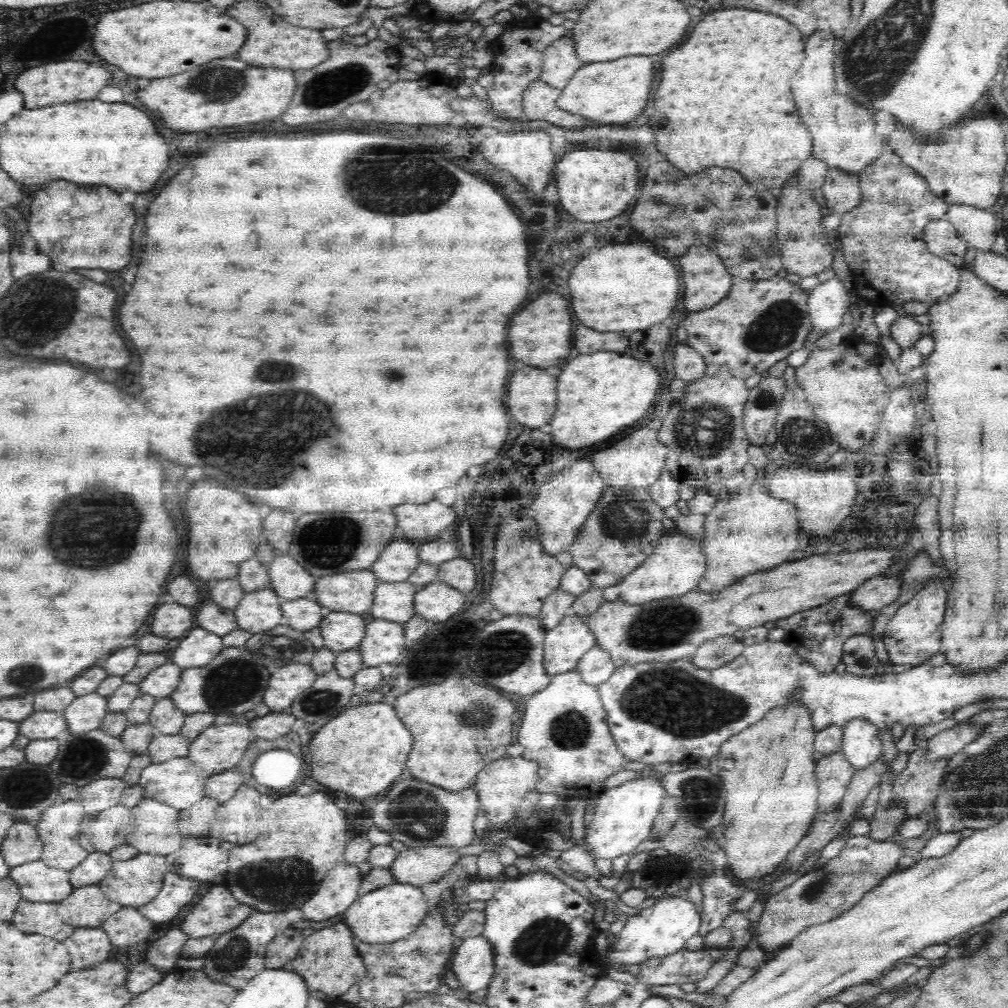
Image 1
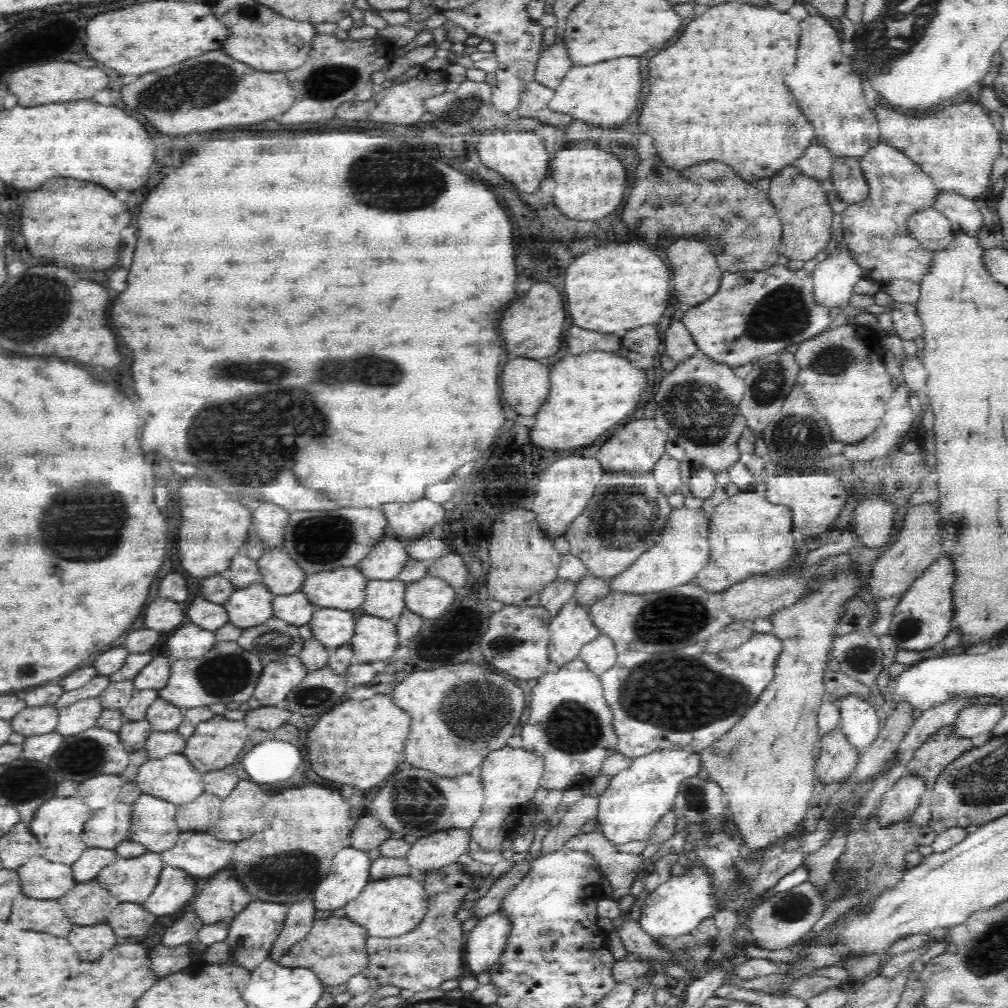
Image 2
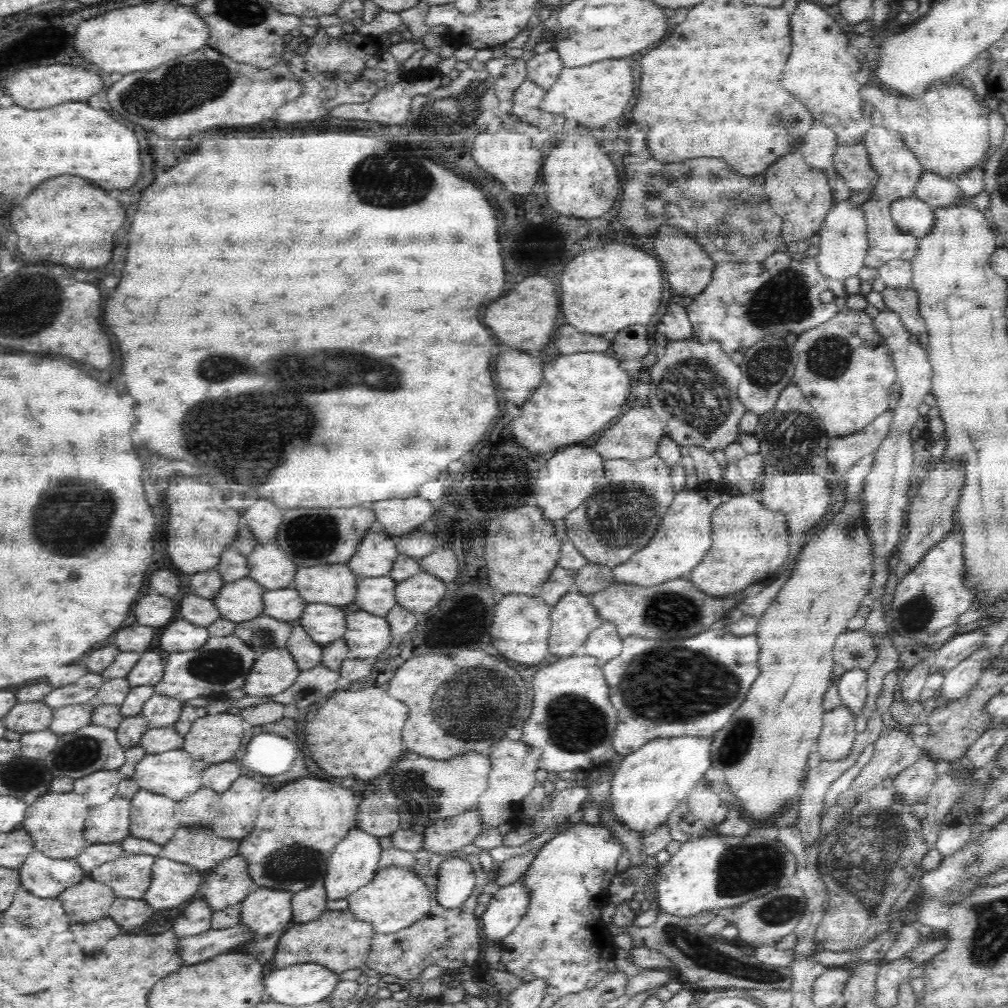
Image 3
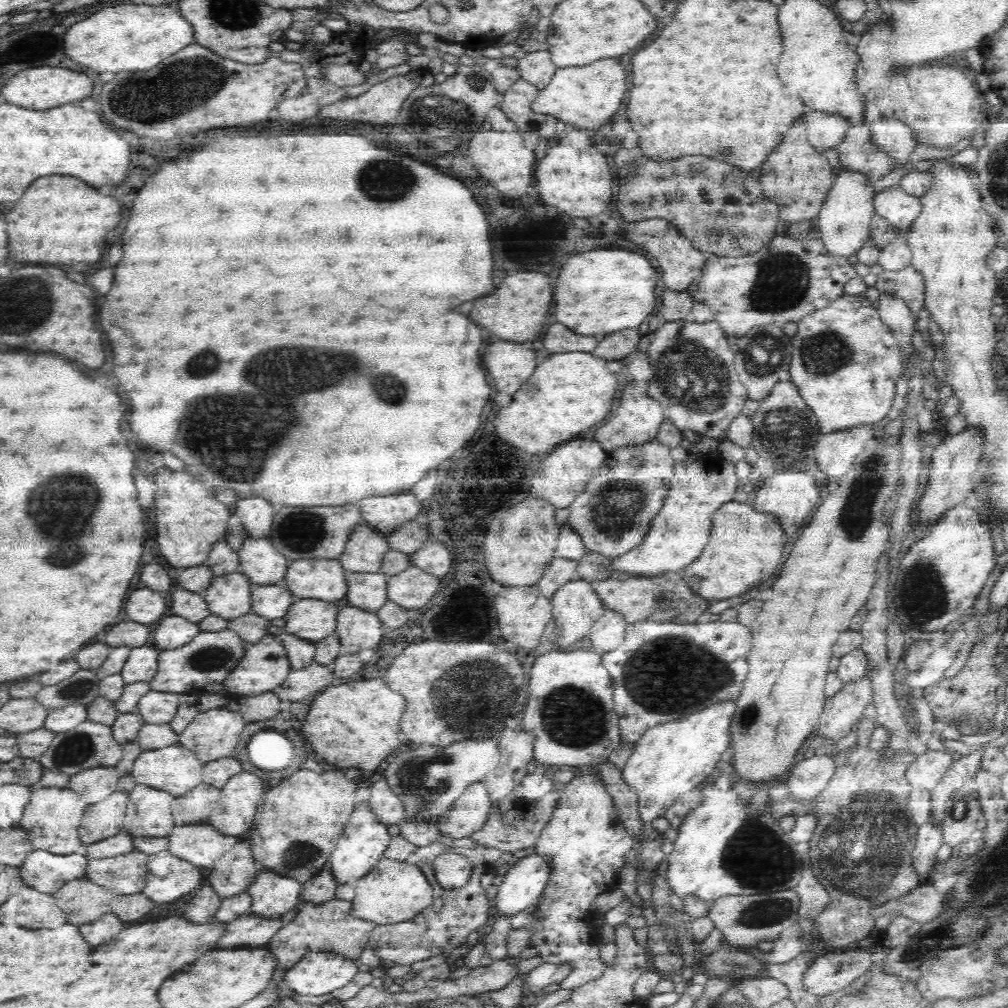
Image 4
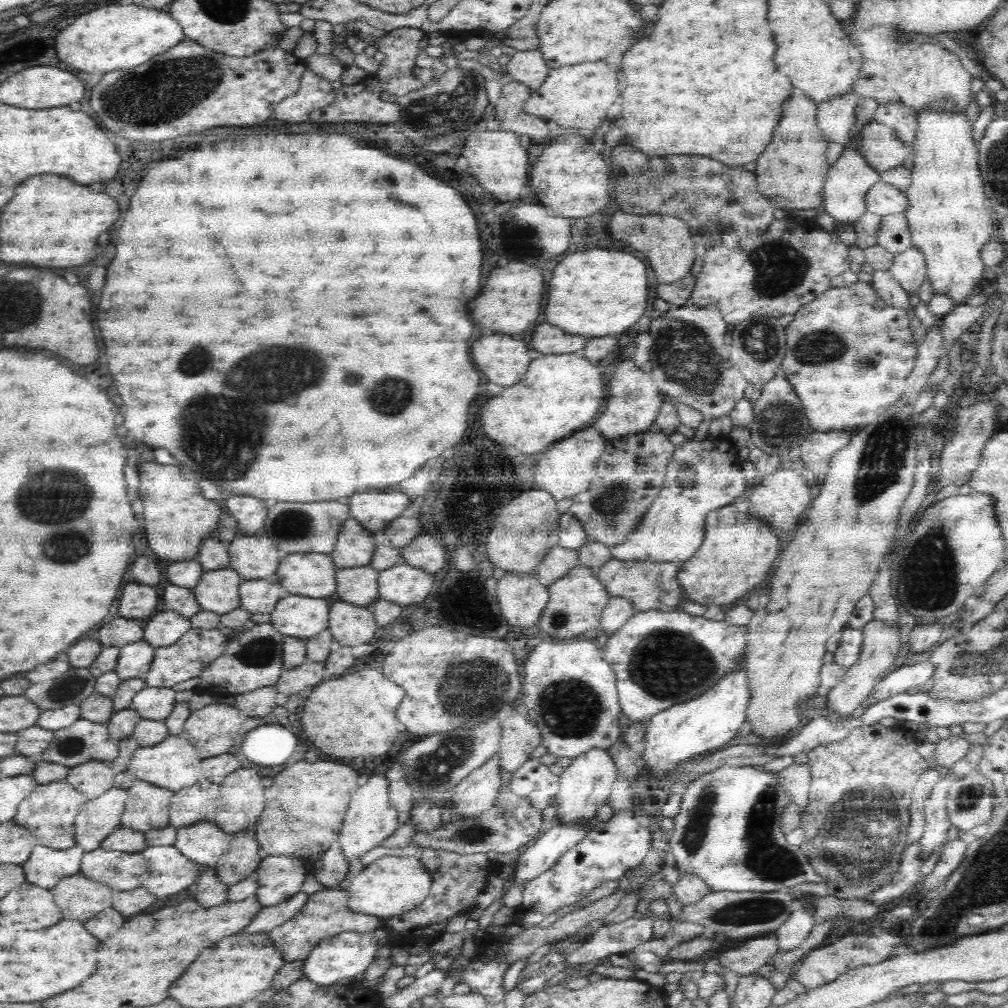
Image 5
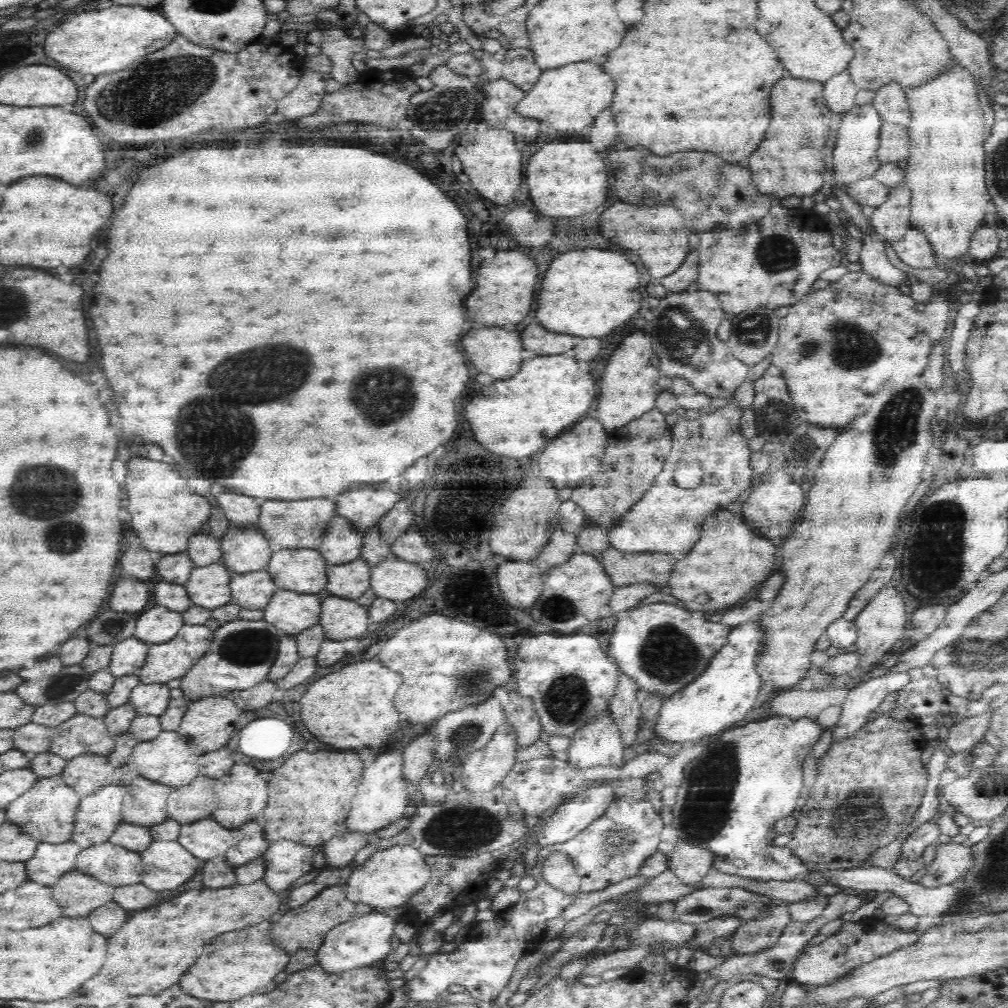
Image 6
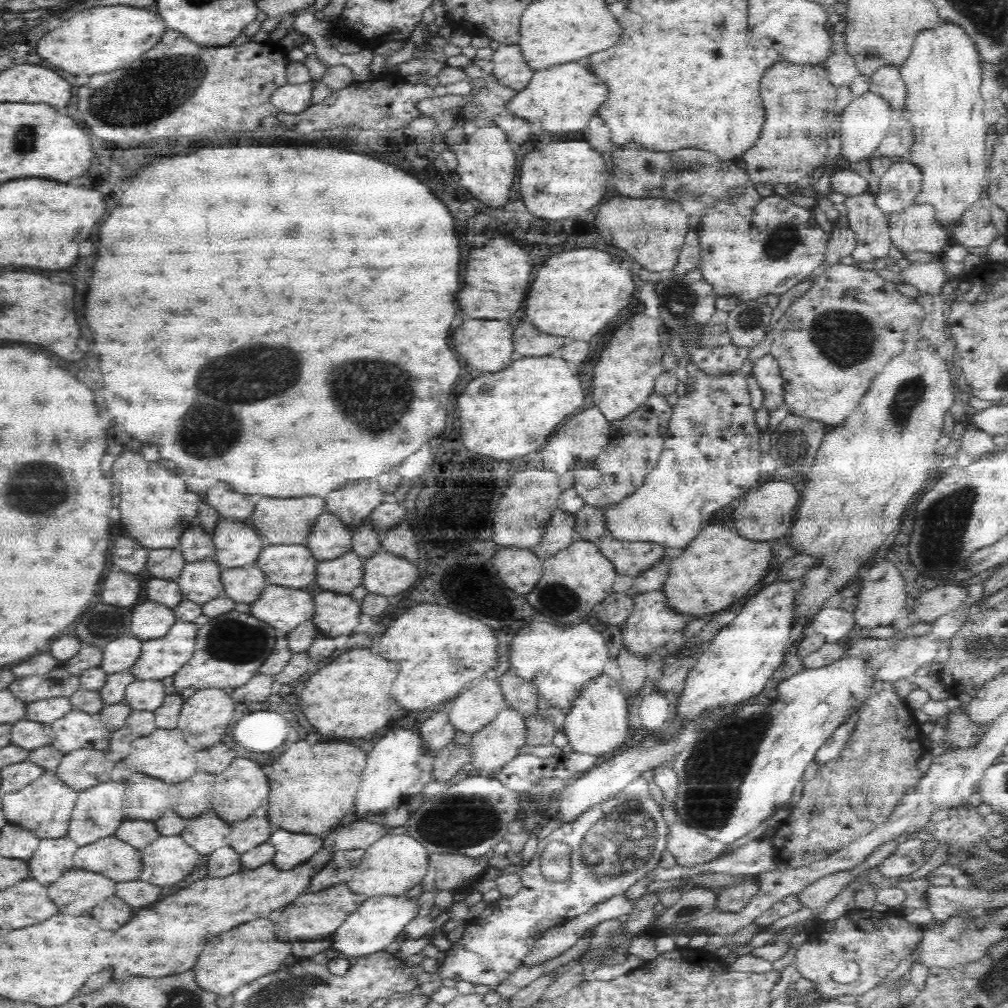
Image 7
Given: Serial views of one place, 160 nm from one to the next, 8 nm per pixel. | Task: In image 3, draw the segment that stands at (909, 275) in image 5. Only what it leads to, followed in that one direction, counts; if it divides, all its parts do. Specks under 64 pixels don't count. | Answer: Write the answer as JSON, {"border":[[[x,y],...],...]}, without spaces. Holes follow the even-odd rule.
{"border":[[[886,286],[881,295],[885,306],[900,314],[904,326],[915,337],[926,334],[927,324],[919,311],[919,294],[912,286]]]}

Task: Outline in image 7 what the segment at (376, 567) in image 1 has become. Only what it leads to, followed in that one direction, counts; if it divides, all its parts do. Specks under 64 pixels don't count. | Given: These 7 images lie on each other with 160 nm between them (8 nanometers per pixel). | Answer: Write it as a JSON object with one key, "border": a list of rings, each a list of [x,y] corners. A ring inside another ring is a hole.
{"border":[[[326,511],[320,512],[308,532],[305,546],[318,561],[336,558],[351,550],[351,533],[337,516]]]}

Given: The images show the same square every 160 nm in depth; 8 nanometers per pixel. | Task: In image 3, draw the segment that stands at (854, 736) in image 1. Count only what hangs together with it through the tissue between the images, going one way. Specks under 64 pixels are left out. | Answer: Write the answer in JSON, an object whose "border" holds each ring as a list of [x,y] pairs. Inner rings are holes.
{"border":[[[862,668],[846,669],[837,680],[842,703],[851,706],[856,715],[862,709],[866,700],[866,684],[869,671]]]}

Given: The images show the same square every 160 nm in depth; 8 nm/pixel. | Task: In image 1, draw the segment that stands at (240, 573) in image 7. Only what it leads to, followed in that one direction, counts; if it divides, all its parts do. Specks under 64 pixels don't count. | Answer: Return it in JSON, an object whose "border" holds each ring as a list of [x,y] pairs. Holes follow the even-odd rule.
{"border":[[[311,596],[281,600],[279,605],[285,623],[302,631],[319,626],[325,613],[323,606]]]}

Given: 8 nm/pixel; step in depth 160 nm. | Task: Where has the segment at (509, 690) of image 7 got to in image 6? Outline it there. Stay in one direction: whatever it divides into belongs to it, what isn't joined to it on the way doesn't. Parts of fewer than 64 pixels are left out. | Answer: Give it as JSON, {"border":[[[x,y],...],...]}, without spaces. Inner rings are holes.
{"border":[[[510,691],[509,703],[504,710],[507,720],[514,725],[520,746],[538,740],[542,726],[531,696]]]}

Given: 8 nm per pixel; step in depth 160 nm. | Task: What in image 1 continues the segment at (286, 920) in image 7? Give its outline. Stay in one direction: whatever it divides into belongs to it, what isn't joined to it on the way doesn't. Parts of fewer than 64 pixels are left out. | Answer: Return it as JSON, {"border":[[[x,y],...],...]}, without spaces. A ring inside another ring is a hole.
{"border":[[[344,920],[331,924],[307,936],[298,954],[286,962],[283,968],[300,973],[312,991],[322,991],[337,999],[352,985],[358,984],[360,978],[366,973],[363,958],[359,955],[359,949],[355,945],[356,940],[355,933]]]}

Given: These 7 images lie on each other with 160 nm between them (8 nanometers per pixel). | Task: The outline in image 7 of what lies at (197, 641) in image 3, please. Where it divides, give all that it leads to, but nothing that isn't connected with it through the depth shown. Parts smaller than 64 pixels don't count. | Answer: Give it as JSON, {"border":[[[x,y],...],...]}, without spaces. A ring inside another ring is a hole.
{"border":[[[154,601],[134,605],[132,610],[129,634],[141,641],[165,636],[177,620],[171,607]]]}

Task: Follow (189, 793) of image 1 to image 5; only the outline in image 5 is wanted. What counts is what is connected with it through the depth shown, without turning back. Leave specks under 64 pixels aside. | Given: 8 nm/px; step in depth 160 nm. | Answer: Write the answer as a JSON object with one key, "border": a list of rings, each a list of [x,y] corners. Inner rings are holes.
{"border":[[[169,734],[164,737],[164,740],[160,740],[158,744],[138,747],[125,771],[137,779],[148,781],[171,791],[178,791],[204,777],[201,759],[202,755],[198,753],[198,749],[186,737]]]}

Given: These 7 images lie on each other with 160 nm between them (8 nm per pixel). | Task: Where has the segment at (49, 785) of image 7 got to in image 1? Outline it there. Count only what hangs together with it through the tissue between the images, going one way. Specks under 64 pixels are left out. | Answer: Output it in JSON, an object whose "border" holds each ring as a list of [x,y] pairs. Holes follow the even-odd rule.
{"border":[[[78,799],[59,800],[44,809],[40,820],[36,824],[40,841],[43,843],[41,860],[51,868],[70,871],[75,868],[86,856],[88,852],[81,848],[78,838],[81,834],[81,826],[89,814],[85,810],[83,801]]]}

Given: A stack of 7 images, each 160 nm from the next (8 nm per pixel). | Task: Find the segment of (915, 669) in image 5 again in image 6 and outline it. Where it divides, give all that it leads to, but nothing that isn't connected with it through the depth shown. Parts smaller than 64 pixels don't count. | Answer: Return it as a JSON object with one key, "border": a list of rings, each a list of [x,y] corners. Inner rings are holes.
{"border":[[[887,673],[854,687],[841,704],[836,724],[830,728],[833,742],[830,747],[854,736],[879,708],[884,696],[904,688],[910,680],[908,673]]]}

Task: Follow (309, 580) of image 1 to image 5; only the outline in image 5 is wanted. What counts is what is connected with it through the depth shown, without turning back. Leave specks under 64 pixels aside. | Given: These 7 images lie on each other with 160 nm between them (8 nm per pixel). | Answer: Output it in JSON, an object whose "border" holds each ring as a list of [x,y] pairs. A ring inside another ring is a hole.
{"border":[[[263,532],[237,533],[226,550],[229,567],[242,579],[273,578],[280,562],[278,549]]]}

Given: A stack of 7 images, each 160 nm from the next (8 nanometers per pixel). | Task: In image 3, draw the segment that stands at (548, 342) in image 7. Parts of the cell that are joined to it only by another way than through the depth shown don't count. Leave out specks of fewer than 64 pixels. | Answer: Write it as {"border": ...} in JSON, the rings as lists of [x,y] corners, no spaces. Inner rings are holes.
{"border":[[[564,324],[556,330],[554,344],[562,354],[574,354],[574,352],[605,352],[608,342],[602,336],[594,334],[580,334],[570,324]]]}

